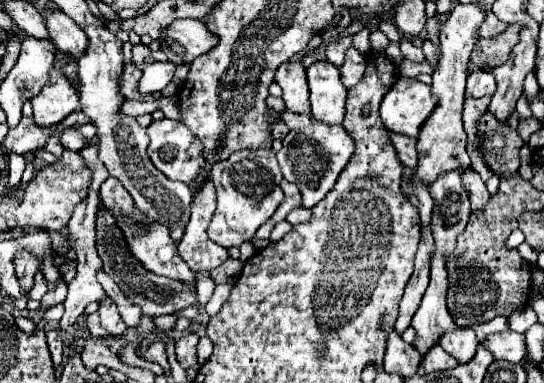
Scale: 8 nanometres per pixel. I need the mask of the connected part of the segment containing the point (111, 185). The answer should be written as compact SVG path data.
M107 177L101 183L99 189L99 197L103 201L103 205L115 215L119 229L125 235L125 241L131 249L131 253L153 273L157 275L165 275L165 277L173 277L179 281L187 281L187 285L191 287L195 283L195 273L189 269L189 265L179 257L177 253L177 245L175 241L169 237L169 229L163 227L161 223L151 223L151 219L147 219L143 213L139 213L139 209L135 207L129 191L119 183L119 179L115 177Z

